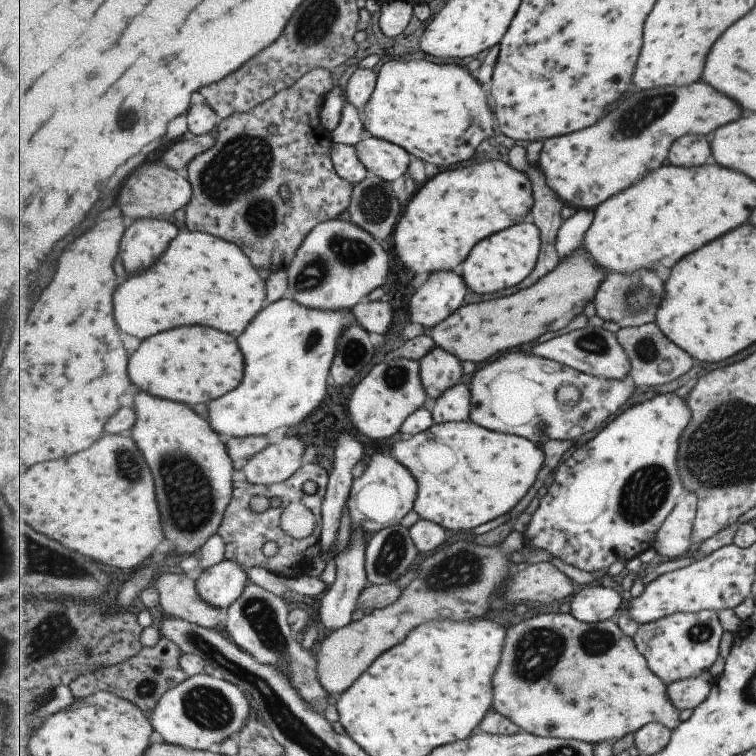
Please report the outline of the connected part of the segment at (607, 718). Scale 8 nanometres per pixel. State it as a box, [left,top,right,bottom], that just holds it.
[492,612,681,745]

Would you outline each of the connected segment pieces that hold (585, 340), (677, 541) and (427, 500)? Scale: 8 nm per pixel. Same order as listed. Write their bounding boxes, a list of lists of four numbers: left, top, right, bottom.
[[531,328,632,380],[654,493,699,560],[391,422,545,532]]

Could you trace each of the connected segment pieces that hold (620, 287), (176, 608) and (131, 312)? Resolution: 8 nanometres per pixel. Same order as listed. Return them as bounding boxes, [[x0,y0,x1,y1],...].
[[594,270,664,327],[152,574,224,629],[114,229,268,341]]

